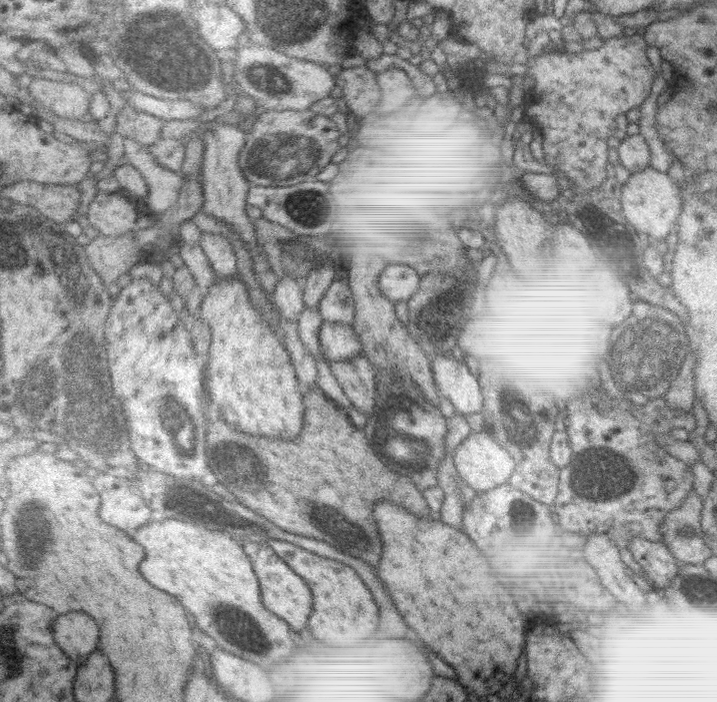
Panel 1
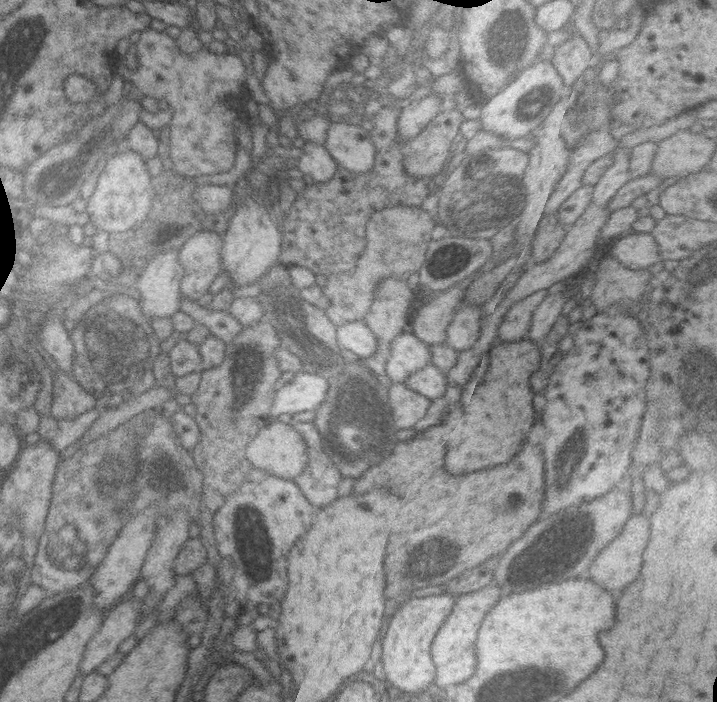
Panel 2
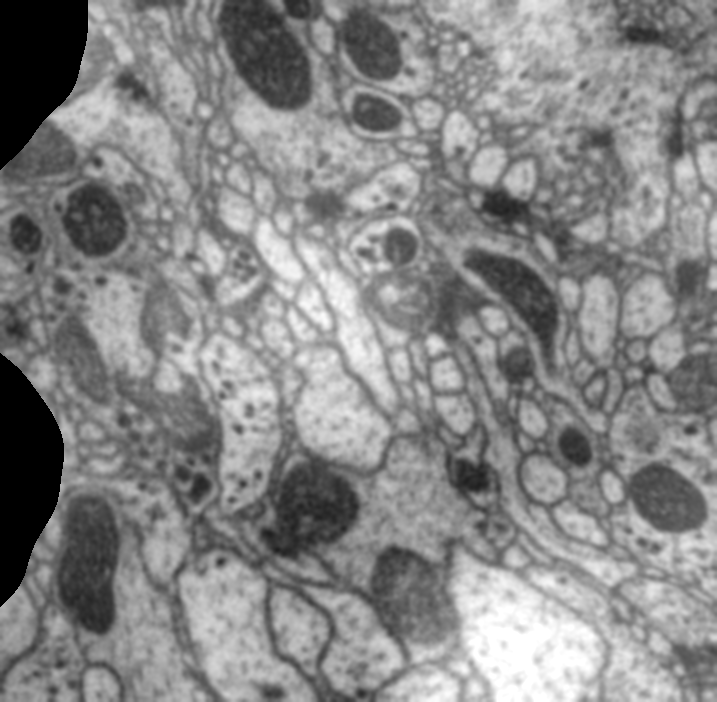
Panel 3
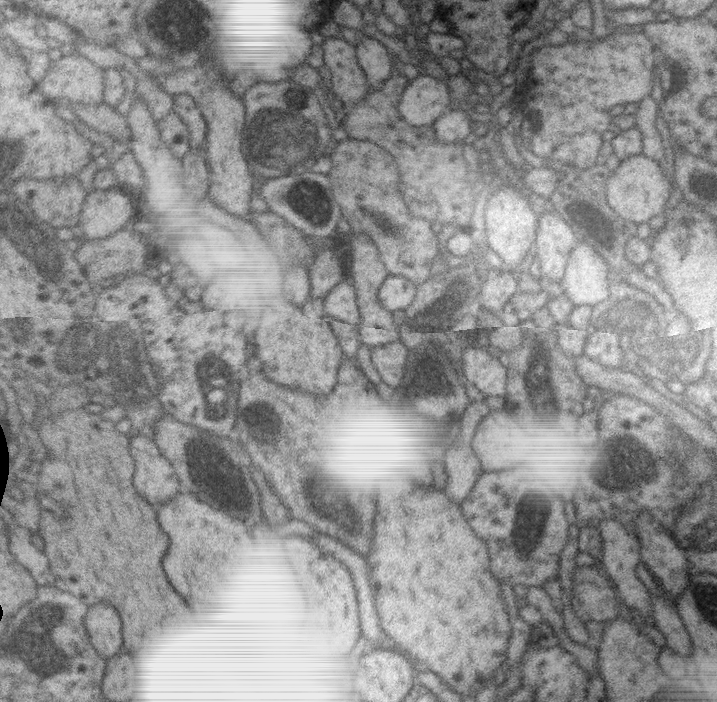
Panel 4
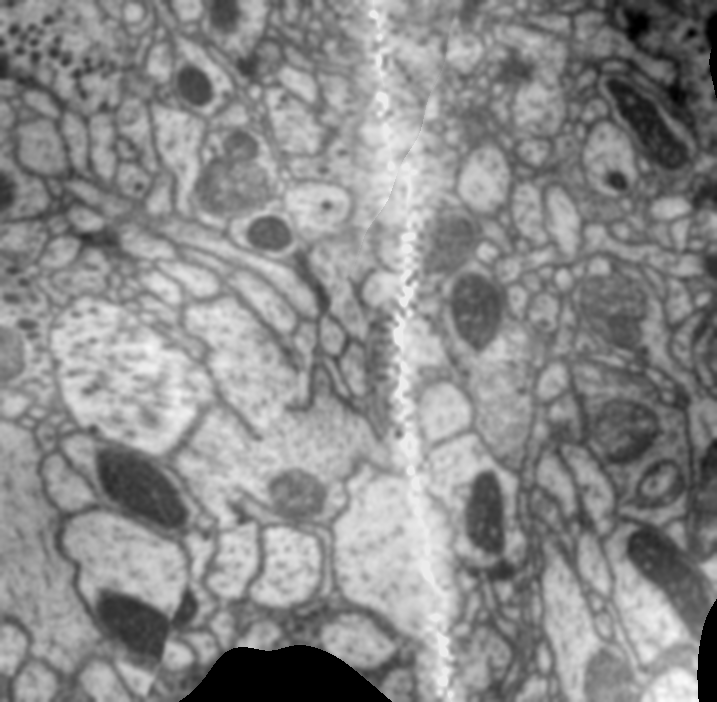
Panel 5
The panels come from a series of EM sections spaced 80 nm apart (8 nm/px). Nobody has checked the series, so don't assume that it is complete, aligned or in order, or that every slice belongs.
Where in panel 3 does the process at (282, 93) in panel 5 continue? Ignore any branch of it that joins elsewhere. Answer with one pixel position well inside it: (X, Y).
(430, 112)

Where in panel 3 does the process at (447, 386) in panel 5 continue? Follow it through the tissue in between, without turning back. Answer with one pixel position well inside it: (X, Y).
(545, 481)

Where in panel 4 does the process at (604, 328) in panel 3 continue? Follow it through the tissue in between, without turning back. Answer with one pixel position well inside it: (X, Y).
(512, 228)

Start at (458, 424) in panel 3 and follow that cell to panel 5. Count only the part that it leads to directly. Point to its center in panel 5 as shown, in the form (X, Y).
(354, 367)

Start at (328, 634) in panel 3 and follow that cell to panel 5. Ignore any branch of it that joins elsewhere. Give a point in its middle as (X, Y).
(237, 566)

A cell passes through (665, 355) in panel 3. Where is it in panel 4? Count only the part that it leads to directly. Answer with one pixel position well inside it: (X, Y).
(588, 282)

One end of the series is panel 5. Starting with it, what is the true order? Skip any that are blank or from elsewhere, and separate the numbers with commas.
5, 2, 4, 1, 3

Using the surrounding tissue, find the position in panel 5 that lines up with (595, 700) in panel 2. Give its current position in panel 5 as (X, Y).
(81, 631)

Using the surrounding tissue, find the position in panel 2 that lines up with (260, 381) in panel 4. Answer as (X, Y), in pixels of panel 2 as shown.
(521, 467)

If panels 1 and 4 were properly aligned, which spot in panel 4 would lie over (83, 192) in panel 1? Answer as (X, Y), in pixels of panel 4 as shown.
(79, 192)

